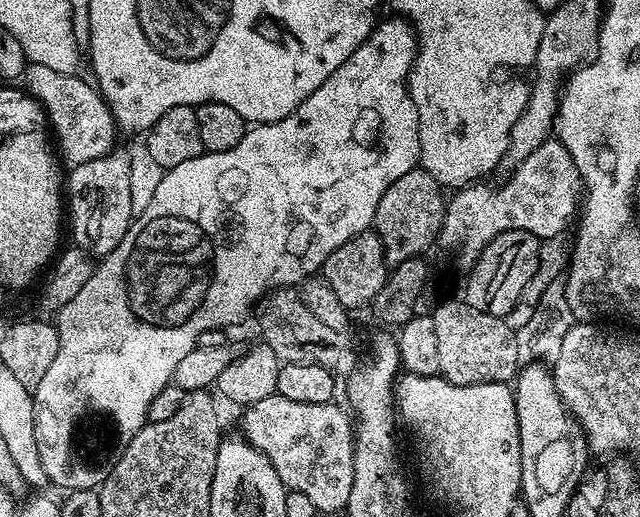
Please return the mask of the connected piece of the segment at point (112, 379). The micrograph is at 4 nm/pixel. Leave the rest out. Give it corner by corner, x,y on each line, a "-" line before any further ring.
389,16
386,22
385,19
378,21
377,25
373,27
372,32
367,36
367,40
363,40
363,44
359,44
359,48
355,48
355,52
351,52
351,56
347,60
343,60
343,64
339,64
339,68
335,68
335,72
331,72
331,76
327,76
327,80
323,80
323,84
319,84
319,88
315,88
315,92
311,92
311,96
307,96
307,100
303,100
303,104
299,104
299,108
295,108
295,112
283,116
283,120
263,122
246,129
243,140
239,140
239,144
235,144
235,148
227,148
227,152
215,152
214,154
206,152
200,154
199,156
195,156
195,160
186,160
183,164
175,164
175,168
166,170
160,175
162,178
158,180
157,187
154,188
153,195
150,196
149,203
145,206
145,211
142,214
140,211
134,217
133,221
129,223
129,230
123,236
120,244
111,253
104,255
94,265
93,275
87,280
87,284
83,284
83,288
79,288
79,292
75,292
75,296
71,296
70,302
63,309
56,311
55,325
57,327
57,335
59,336
59,352
55,352
55,360
52,362
51,368
47,368
43,380
39,380
39,384
31,391
33,407
35,408
35,442
39,448
39,458
43,460
43,470
47,472
50,483
54,487
56,485
62,486
62,491
65,492
70,490
97,490
107,480
107,476
111,472
113,465
120,460
125,446
141,430
142,426
146,424
149,417
149,409
151,408
151,400
155,400
155,396
159,392
163,392
165,386
172,383
175,368
179,368
179,360
183,360
183,356
187,356
187,352
191,352
199,345
203,332
230,328
229,326
235,325
248,310
250,313
254,309
255,304
260,302
270,290
293,288
304,282
306,278
316,275
324,267
327,256
331,256
331,252
335,252
335,248
339,248
339,244
347,244
347,240
351,240
351,236
355,236
359,232
363,232
373,226
373,217
379,208
379,200
383,200
383,192
387,192
387,188
391,188
391,184
395,184
395,180
399,180
399,176
418,169
421,161
419,112
415,108
415,104
409,95
409,83
407,81
409,69
413,66
413,59
416,57
417,36
413,33
413,27
409,25
406,19
400,16

